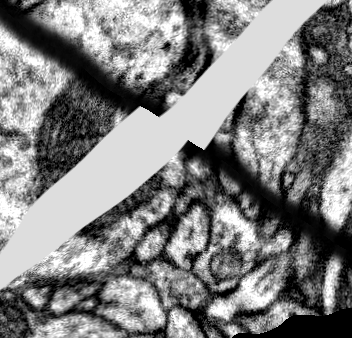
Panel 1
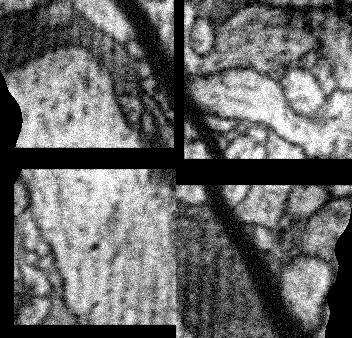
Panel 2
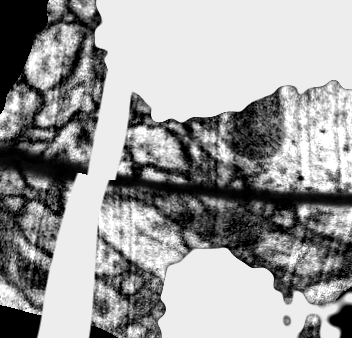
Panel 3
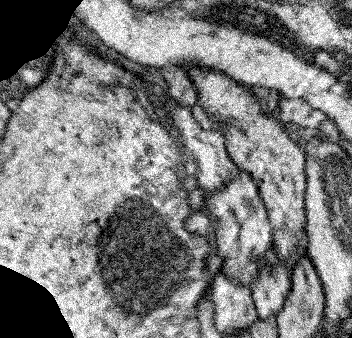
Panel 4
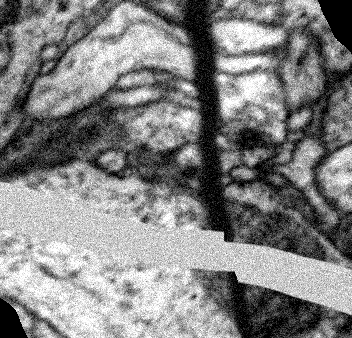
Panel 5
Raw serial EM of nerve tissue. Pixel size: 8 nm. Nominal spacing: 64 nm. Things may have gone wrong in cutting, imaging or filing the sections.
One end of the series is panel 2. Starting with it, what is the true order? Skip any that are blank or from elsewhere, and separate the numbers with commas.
2, 5, 3, 1, 4

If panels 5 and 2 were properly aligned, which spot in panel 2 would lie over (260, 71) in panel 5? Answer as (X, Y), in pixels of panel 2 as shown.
(301, 144)

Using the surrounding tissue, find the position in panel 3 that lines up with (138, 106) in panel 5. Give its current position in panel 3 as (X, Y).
(230, 234)

